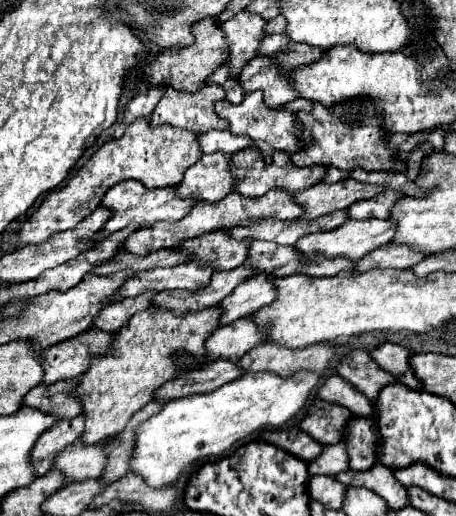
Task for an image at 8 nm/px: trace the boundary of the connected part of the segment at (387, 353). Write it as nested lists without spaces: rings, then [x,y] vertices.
[[[382,343],[380,347],[370,351],[370,357],[374,357],[374,361],[378,363],[380,369],[388,371],[390,375],[394,375],[400,383],[408,385],[410,389],[420,389],[422,383],[414,377],[410,365],[408,365],[408,357],[410,351],[406,347],[394,345],[394,343]]]

